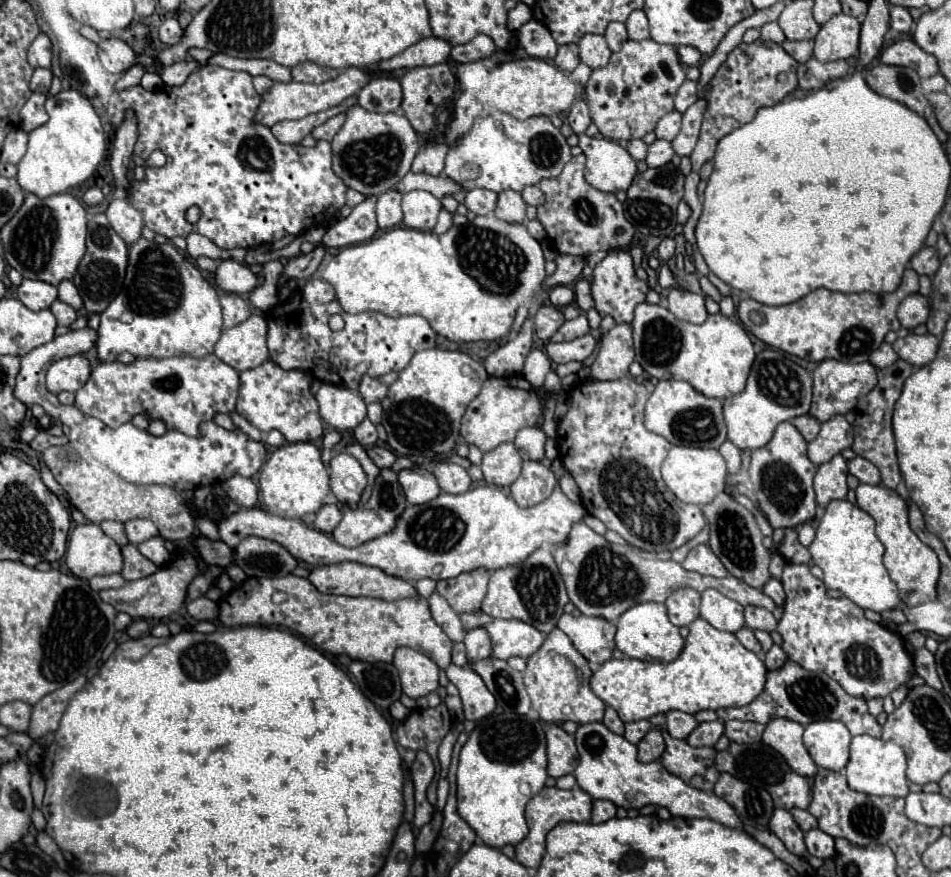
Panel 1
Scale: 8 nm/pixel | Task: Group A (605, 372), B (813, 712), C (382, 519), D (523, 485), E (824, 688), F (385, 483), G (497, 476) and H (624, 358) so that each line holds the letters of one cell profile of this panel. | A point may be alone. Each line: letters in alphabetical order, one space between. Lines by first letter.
A H
B E
C F
D
G

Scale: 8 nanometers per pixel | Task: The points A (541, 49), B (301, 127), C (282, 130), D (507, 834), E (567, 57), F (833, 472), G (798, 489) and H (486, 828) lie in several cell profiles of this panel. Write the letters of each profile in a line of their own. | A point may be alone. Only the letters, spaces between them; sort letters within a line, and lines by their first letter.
A
B C
D H
E
F
G

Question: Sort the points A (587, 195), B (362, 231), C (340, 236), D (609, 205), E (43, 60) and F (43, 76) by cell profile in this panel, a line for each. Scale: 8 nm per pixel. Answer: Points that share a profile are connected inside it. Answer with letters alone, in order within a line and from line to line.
A D
B C
E
F

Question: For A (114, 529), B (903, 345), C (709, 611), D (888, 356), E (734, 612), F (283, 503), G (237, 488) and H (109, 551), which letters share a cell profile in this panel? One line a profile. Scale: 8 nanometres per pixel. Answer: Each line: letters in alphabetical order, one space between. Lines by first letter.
A
B
C E
D
F
G
H

